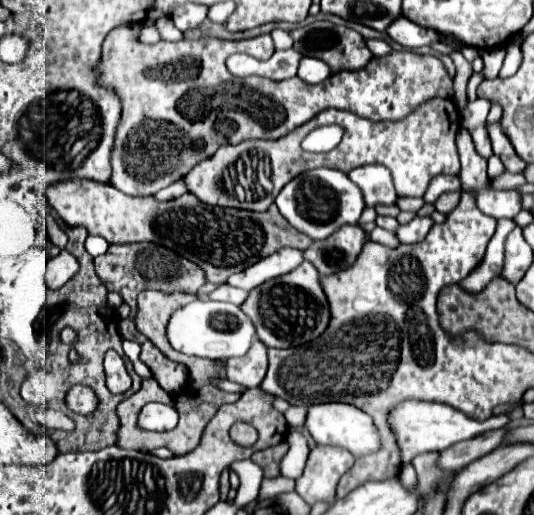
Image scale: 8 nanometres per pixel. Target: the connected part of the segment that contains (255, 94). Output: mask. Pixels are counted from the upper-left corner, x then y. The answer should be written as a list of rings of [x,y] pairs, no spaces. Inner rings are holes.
[[[122,24],[114,28],[104,40],[102,64],[100,64],[100,82],[116,90],[122,98],[122,122],[116,132],[110,180],[114,188],[130,196],[156,194],[158,190],[184,178],[198,162],[210,158],[224,144],[238,144],[242,140],[252,140],[252,138],[278,140],[326,108],[342,108],[372,122],[386,122],[386,120],[406,118],[418,106],[422,106],[432,98],[454,96],[454,86],[450,88],[450,76],[444,64],[434,56],[392,50],[384,58],[372,58],[362,70],[356,72],[342,70],[332,74],[330,76],[332,80],[328,78],[326,82],[314,86],[302,82],[298,76],[282,82],[274,82],[264,76],[248,76],[240,78],[238,86],[238,76],[230,74],[230,70],[226,68],[226,58],[236,52],[244,52],[258,60],[268,60],[274,54],[274,42],[270,34],[262,34],[250,40],[236,40],[236,42],[200,38],[200,40],[180,40],[180,42],[158,42],[154,46],[148,46],[138,40],[140,30],[142,30],[140,24]],[[244,94],[250,94],[250,114],[244,110],[246,106]]]

